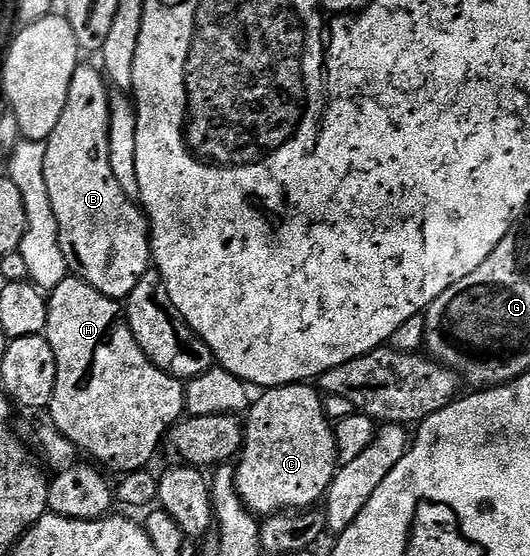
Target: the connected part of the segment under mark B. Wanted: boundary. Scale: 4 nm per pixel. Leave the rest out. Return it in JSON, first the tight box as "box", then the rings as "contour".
{"box":[45,63,152,302],"contour":[[[80,63],[73,82],[69,82],[61,122],[46,140],[45,184],[70,271],[101,294],[123,302],[152,267],[151,234],[148,217],[121,190],[121,182],[113,174],[109,84],[104,73],[95,68]]]}

